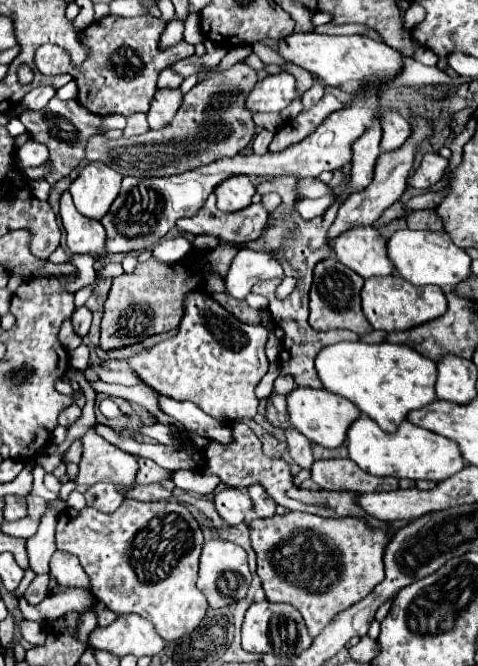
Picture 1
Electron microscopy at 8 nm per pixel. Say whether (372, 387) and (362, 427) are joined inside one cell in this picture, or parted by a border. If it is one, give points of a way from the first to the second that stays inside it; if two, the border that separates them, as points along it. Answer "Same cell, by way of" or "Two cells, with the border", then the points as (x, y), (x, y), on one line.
Two cells, with the border (361, 414), (374, 420), (381, 430), (390, 433), (396, 432), (401, 422), (406, 419)

